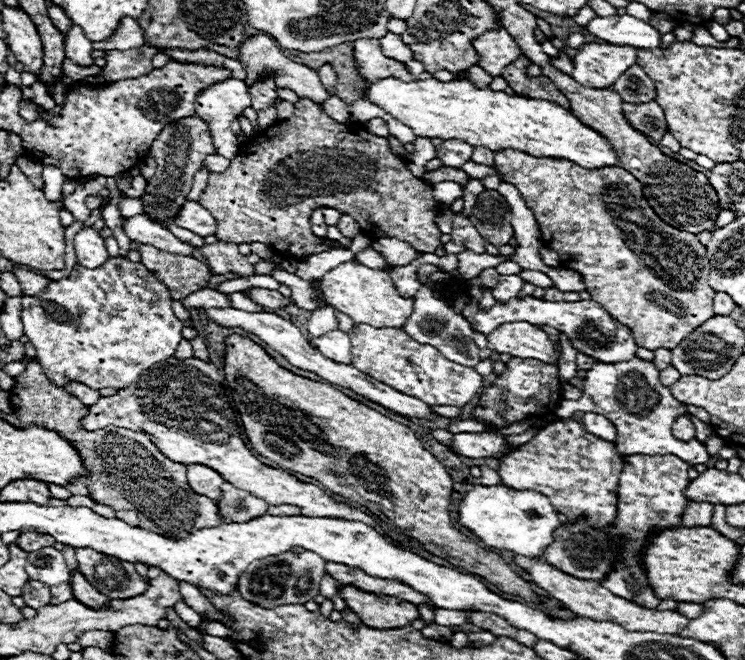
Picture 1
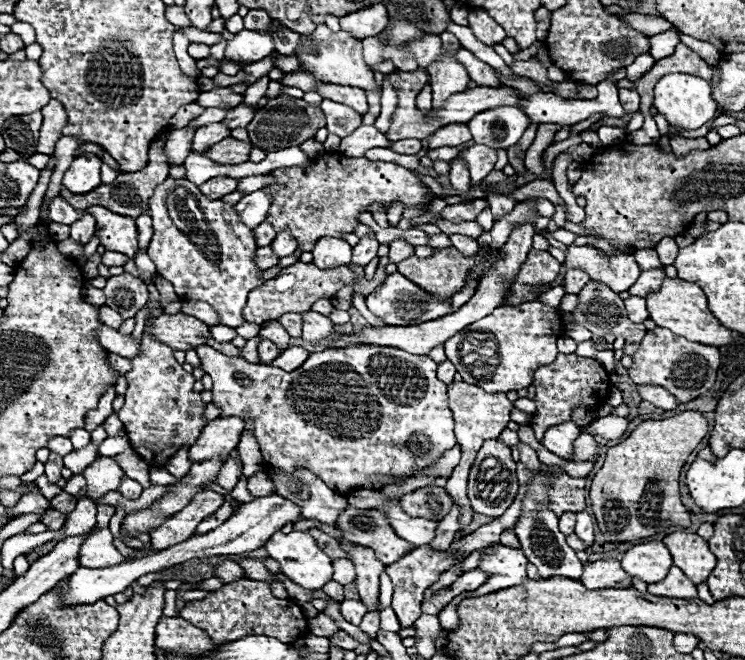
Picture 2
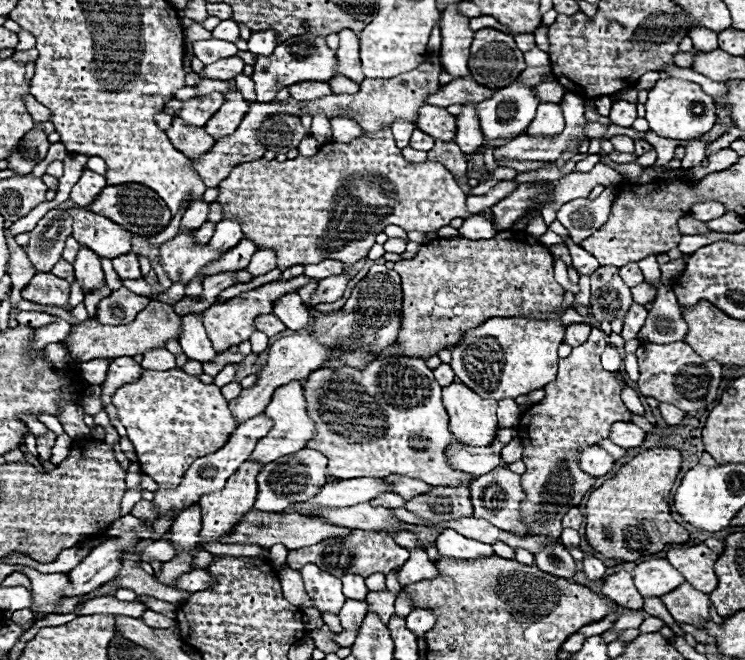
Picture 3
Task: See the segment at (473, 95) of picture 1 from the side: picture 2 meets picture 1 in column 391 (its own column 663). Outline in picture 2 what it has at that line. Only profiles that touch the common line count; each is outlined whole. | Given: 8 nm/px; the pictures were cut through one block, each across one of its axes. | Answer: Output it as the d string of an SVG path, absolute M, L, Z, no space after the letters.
M668 74L660 78L660 82L654 88L654 108L666 116L668 122L678 124L686 130L696 130L716 118L716 102L712 100L712 88L710 82L692 74Z

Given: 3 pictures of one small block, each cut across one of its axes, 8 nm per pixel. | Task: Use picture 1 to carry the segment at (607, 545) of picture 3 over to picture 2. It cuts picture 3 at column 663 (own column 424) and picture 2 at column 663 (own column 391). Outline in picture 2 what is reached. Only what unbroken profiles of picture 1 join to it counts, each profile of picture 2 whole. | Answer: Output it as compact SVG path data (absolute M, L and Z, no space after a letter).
M686 410L664 420L644 420L618 446L608 448L604 466L590 486L590 504L606 542L628 542L652 536L654 518L690 526L690 512L680 496L680 470L706 436L708 420L698 410Z

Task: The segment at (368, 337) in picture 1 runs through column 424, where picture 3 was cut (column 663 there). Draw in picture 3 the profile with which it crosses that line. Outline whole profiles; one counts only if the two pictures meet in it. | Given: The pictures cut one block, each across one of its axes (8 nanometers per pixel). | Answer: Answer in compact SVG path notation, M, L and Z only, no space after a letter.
M686 342L672 344L640 344L636 350L638 356L638 390L644 396L652 396L658 402L674 404L684 412L702 410L716 400L718 386L722 380L722 364L710 360L702 360Z

